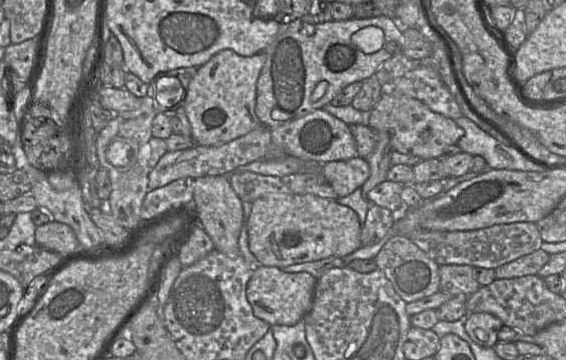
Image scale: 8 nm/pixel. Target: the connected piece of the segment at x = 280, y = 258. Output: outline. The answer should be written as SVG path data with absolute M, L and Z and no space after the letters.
M272 193L252 202L248 241L251 252L261 265L284 268L353 253L362 246L361 224L353 209L333 199L310 193Z

